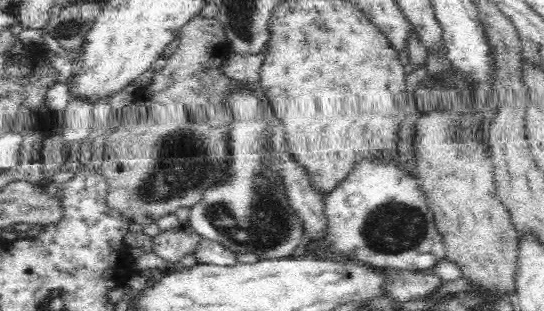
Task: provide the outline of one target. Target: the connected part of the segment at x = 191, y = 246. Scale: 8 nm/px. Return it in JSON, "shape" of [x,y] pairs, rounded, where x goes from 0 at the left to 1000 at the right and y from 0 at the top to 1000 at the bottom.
{"shape":[[[346,714],[335,717],[333,746],[311,740],[281,762],[281,807],[311,846],[325,846],[340,817],[358,814],[369,759],[349,736]]]}

